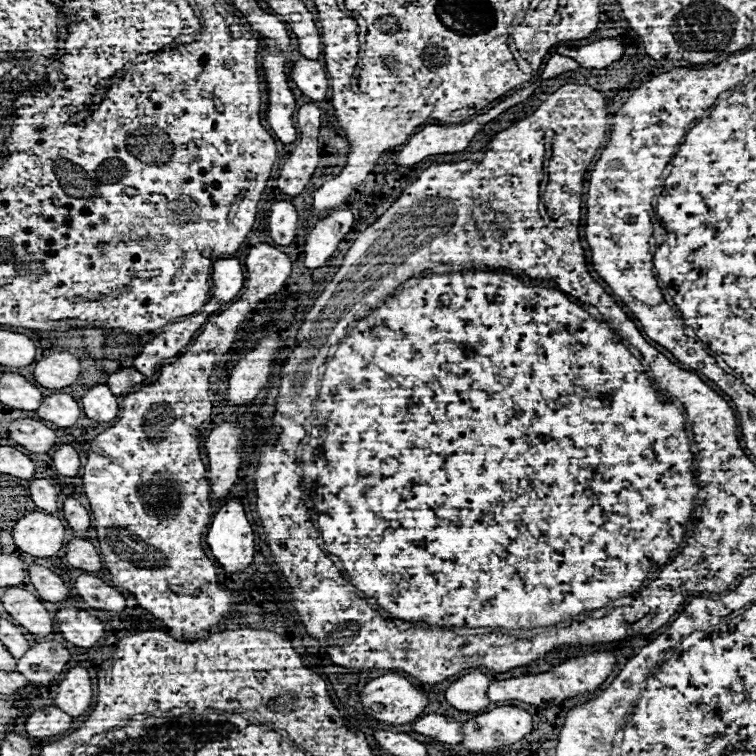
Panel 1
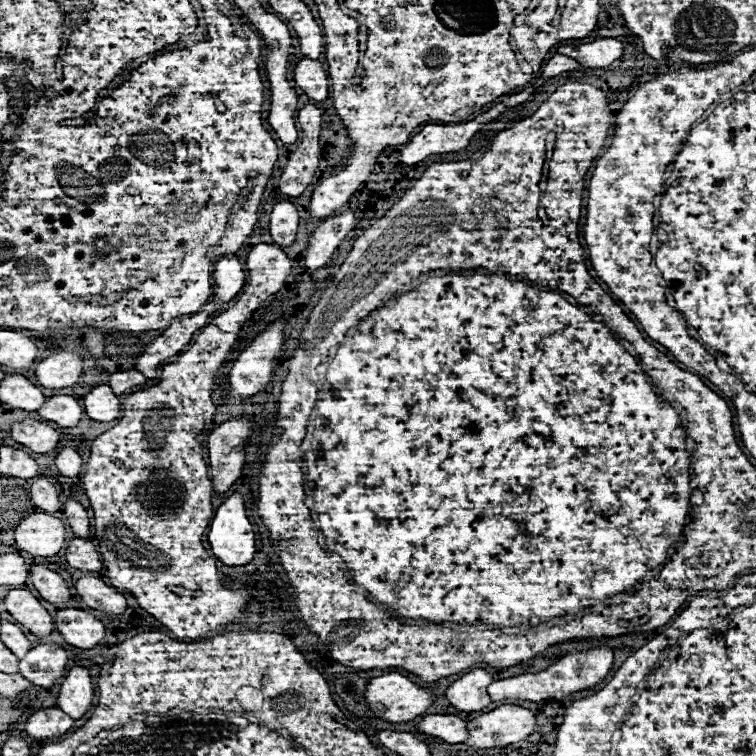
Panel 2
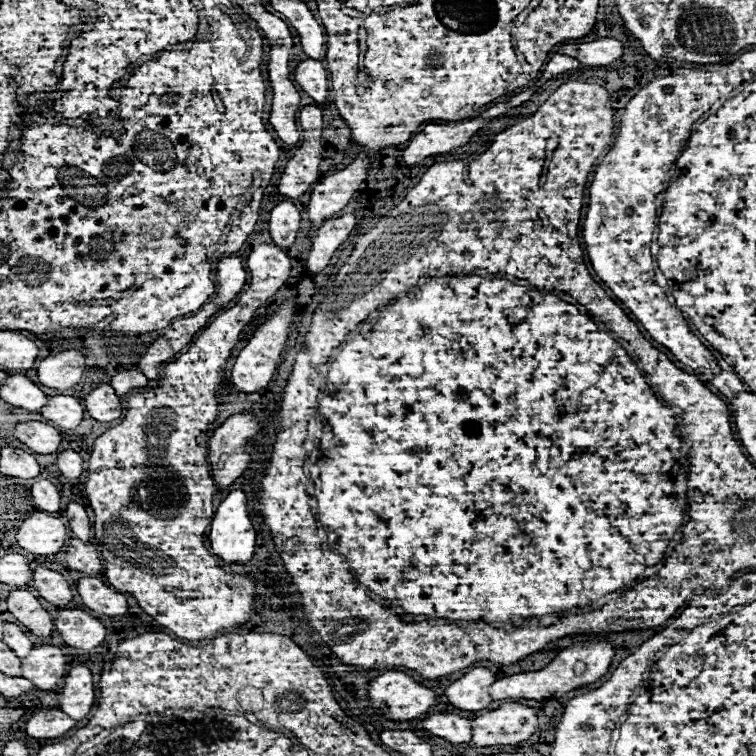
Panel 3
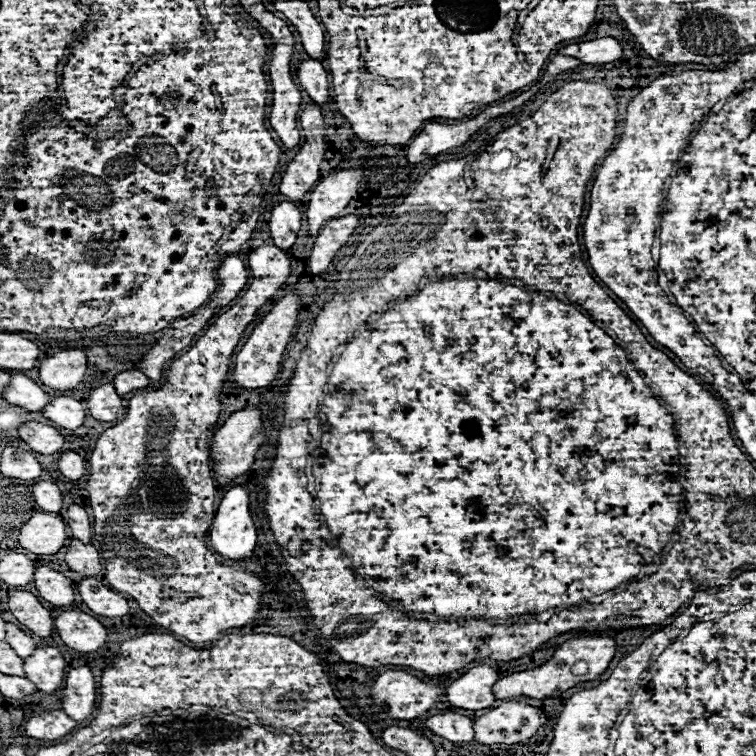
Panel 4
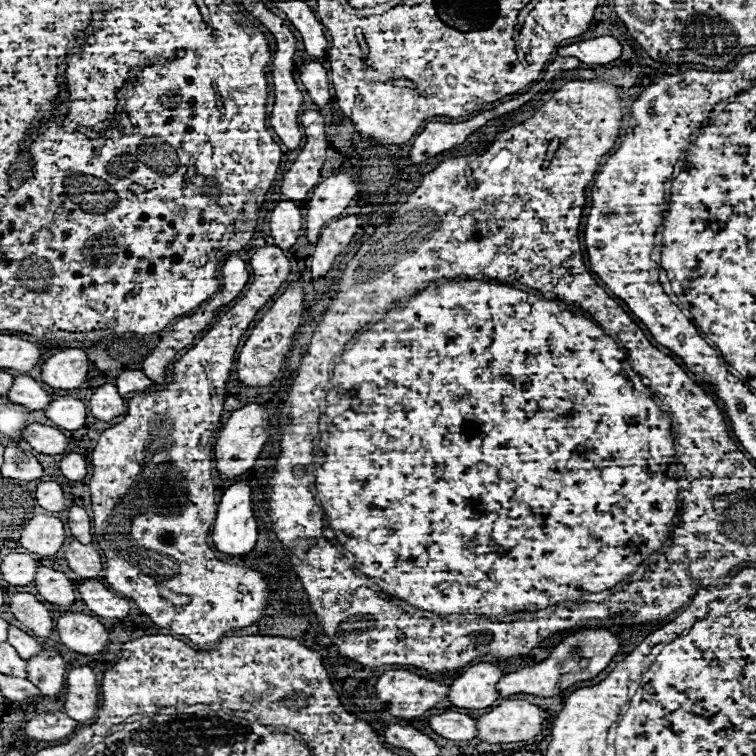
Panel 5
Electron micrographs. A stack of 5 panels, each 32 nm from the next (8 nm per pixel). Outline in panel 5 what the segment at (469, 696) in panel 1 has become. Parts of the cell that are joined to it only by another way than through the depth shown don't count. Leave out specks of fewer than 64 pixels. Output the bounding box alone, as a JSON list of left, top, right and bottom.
[448,662,502,710]

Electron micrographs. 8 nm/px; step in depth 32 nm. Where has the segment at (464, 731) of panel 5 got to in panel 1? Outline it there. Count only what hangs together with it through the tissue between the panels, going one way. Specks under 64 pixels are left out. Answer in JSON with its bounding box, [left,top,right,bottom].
[414,714,462,744]

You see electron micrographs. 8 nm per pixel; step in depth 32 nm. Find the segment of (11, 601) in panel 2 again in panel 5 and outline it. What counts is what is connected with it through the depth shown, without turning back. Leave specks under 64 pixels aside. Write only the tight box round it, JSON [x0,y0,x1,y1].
[10,592,54,636]

